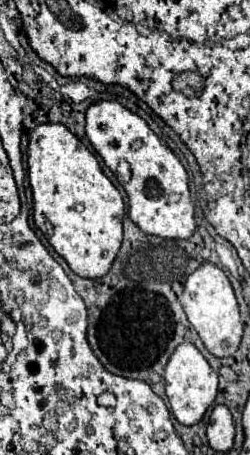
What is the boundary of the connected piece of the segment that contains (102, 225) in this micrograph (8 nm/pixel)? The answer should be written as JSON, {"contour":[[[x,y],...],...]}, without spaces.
{"contour":[[[40,124],[30,132],[28,178],[34,192],[34,224],[82,278],[102,278],[122,244],[124,200],[104,176],[96,156],[64,126]]]}

